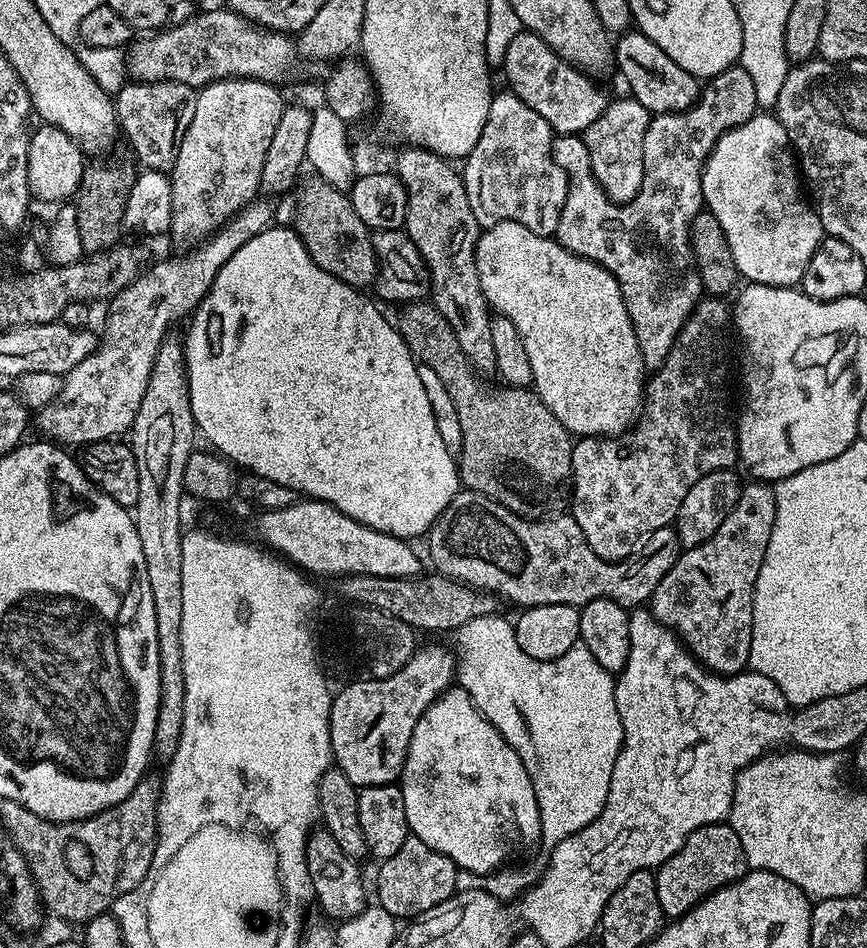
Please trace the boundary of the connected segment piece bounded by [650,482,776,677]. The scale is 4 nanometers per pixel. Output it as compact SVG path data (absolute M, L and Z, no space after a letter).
M752 482L756 484L745 483L740 493L740 501L736 504L734 510L730 510L730 514L722 522L722 526L718 526L718 530L710 538L706 538L706 542L702 542L698 546L681 551L673 566L665 577L658 582L658 586L653 590L650 599L650 611L655 616L658 623L675 632L680 643L696 657L697 661L707 671L713 674L719 674L723 677L734 676L737 672L743 672L749 667L748 655L750 654L750 642L752 641L752 596L756 593L756 579L758 578L758 570L762 566L762 558L766 546L770 542L770 530L774 524L774 514L776 513L776 497L773 489L764 482Z

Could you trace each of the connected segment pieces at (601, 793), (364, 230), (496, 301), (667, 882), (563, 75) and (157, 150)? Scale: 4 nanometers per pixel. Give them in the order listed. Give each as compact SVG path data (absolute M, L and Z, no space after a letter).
M500 614L476 617L457 628L454 637L456 637L457 646L460 647L460 656L464 659L465 666L484 683L485 690L492 695L488 700L488 708L486 707L488 719L504 735L504 741L516 751L518 758L526 766L528 777L534 786L534 794L540 811L539 843L545 844L545 849L551 850L566 838L573 836L575 832L581 832L583 828L590 826L590 822L594 822L594 818L598 818L598 814L604 809L604 803L610 790L610 778L614 770L616 755L620 753L620 746L624 743L624 727L620 721L620 709L616 707L616 686L613 673L606 671L602 666L598 666L594 654L590 654L590 650L585 644L577 642L564 656L560 656L556 660L535 660L526 654L526 651L522 650L518 644L513 625L511 619L509 621L503 620Z
M313 178L309 184L301 183L300 197L296 200L296 213L291 227L304 243L308 259L342 283L364 290L378 276L376 251L372 248L370 229L358 218L347 191L340 191L322 179Z
M497 220L485 228L488 229L474 240L474 267L480 286L488 304L499 315L514 322L530 358L531 381L534 388L536 384L544 407L569 433L577 432L575 435L580 438L616 438L627 433L637 419L642 388L632 377L638 361L638 345L632 317L626 310L616 279L600 264L566 251L555 239L548 237L547 240L547 235L531 232L518 222Z
M731 823L707 824L701 828L696 828L686 838L684 845L669 860L664 861L655 873L656 889L665 917L679 918L683 916L695 904L699 904L709 892L714 892L717 888L723 888L724 885L739 880L745 871L746 861L742 850L742 842L738 842L738 834L734 834Z
M520 31L510 42L502 70L512 95L534 110L534 114L541 116L556 136L583 134L599 116L605 115L606 99L588 81L591 79L576 65L561 60L556 51L533 32Z
M128 82L115 93L116 123L119 131L128 135L133 152L140 159L140 168L150 172L171 173L176 165L176 152L180 138L194 118L197 97L193 89L184 84L145 84Z

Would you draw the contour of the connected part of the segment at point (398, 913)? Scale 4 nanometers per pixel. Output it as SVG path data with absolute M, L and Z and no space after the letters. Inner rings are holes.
M411 834L406 838L406 842L402 842L398 854L394 854L394 858L386 858L379 868L374 896L380 899L377 900L379 907L401 921L424 918L435 913L441 906L447 905L451 901L448 899L456 892L458 869L455 862Z

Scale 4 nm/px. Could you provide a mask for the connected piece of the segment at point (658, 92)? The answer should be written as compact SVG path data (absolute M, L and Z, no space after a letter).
M639 30L629 31L617 39L614 58L631 90L631 97L649 113L685 112L699 99L700 85L697 77L682 70L664 50L650 42Z

